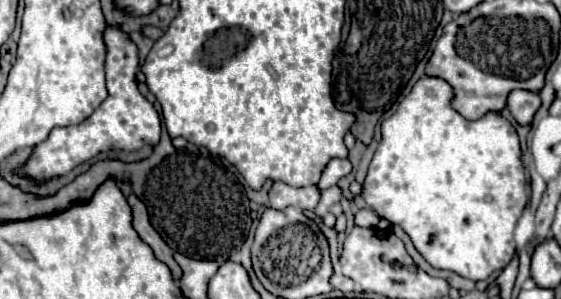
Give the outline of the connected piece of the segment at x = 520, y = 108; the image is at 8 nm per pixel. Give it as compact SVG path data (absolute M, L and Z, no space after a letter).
M514 89L514 93L510 93L508 97L508 109L520 125L530 125L538 107L540 107L540 97L534 91Z

